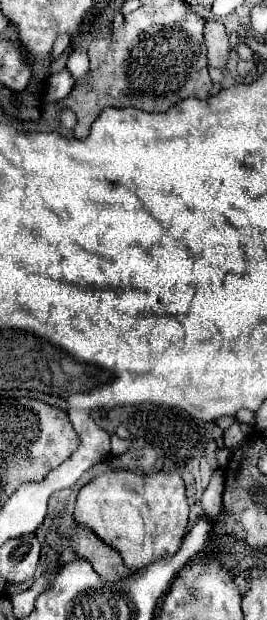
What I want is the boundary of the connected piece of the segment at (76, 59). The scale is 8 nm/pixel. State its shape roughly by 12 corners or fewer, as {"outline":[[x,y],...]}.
{"outline":[[75,49],[65,69],[77,81],[89,73],[87,53]]}

